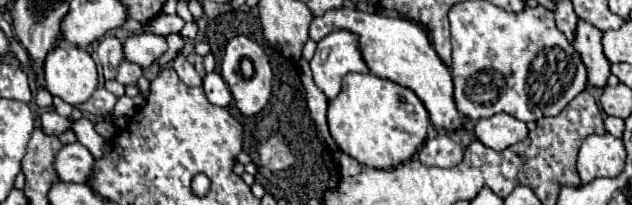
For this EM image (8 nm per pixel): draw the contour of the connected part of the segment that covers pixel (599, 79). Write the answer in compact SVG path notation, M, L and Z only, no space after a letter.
M579 21L577 25L577 37L575 37L575 51L579 51L587 73L589 73L589 85L603 89L607 85L607 79L611 75L609 71L609 61L603 53L601 45L601 31L597 27L591 27L589 23Z

